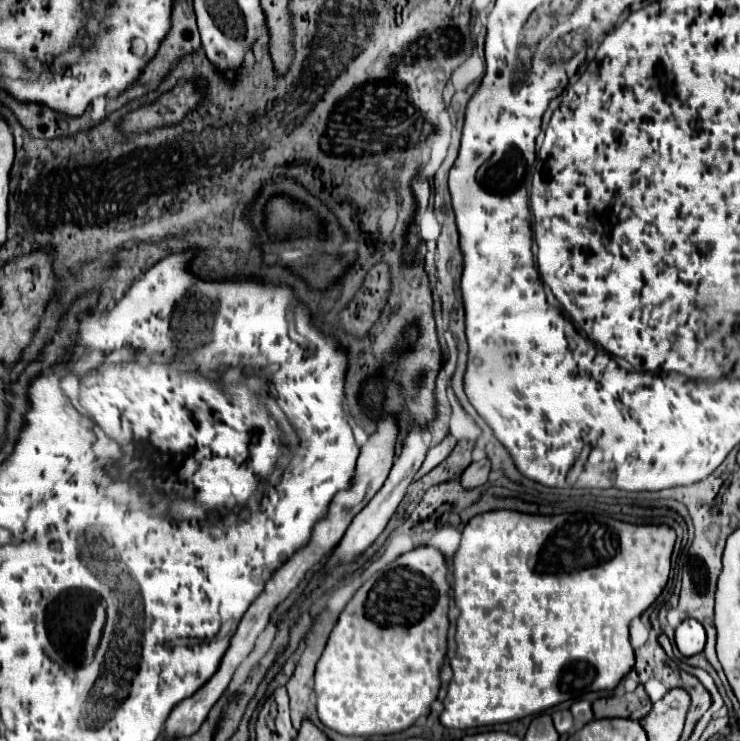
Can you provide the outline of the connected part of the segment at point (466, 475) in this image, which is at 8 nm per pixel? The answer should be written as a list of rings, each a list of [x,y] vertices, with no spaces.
[[[486,458],[478,460],[478,462],[472,462],[460,476],[460,484],[464,486],[464,490],[472,490],[472,488],[478,488],[482,486],[486,480],[488,480],[488,474],[490,474],[490,462]]]

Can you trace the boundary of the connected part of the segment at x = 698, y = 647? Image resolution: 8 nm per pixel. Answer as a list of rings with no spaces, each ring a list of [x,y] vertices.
[[[686,618],[676,626],[676,646],[684,656],[694,656],[704,650],[706,632],[696,618]]]

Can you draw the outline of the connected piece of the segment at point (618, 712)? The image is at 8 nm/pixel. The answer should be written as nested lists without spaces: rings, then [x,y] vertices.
[[[638,686],[634,692],[624,696],[608,696],[598,698],[592,704],[596,718],[632,718],[640,720],[644,718],[652,708],[652,702],[644,690],[644,686]]]

